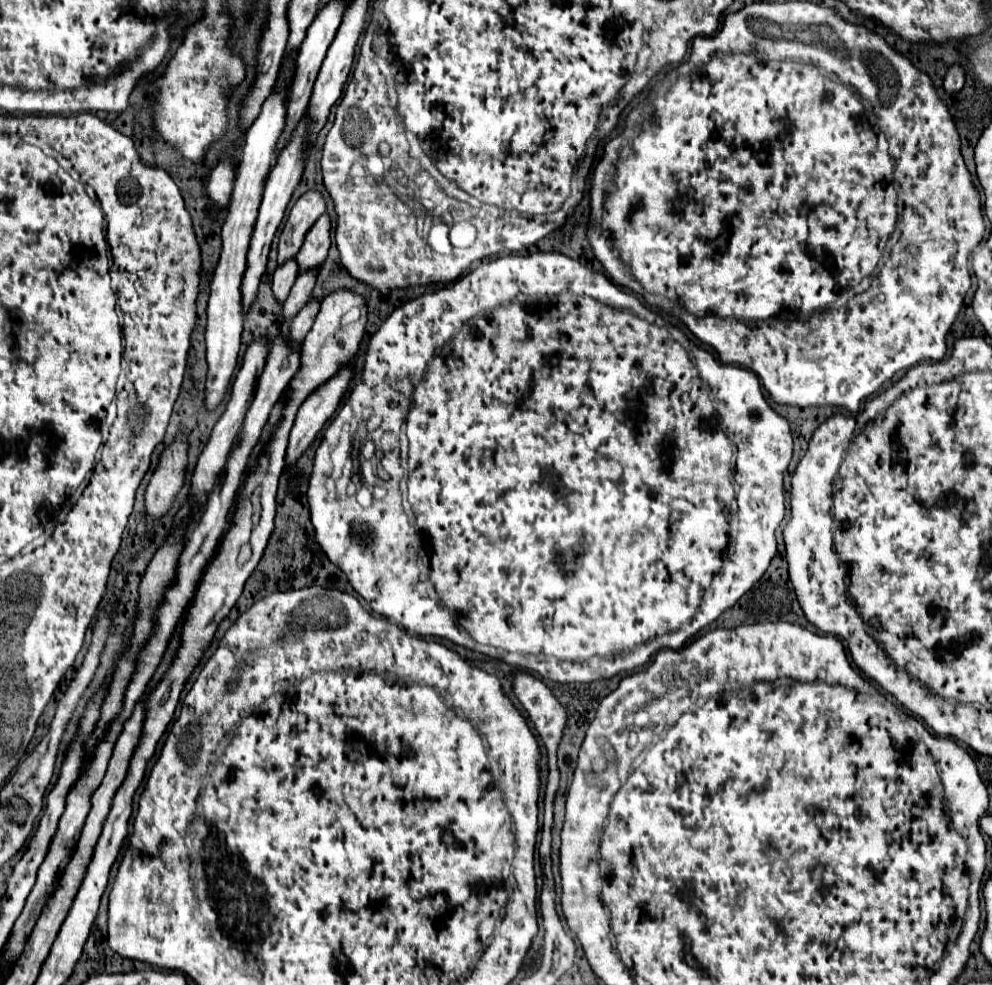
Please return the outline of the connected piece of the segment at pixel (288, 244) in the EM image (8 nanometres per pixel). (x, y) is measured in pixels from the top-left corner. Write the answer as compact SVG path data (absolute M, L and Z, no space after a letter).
M308 190L298 198L294 208L288 214L286 226L280 234L280 244L278 244L278 264L286 262L288 258L294 258L298 254L298 248L302 246L302 240L310 226L318 220L318 216L326 212L326 200L322 198L320 192Z

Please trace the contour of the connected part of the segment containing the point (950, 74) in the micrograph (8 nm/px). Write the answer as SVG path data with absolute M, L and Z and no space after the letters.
M952 64L950 68L948 68L948 72L946 72L946 78L944 78L944 88L948 90L948 92L956 92L956 90L960 90L962 86L964 86L964 68L962 68L962 64Z

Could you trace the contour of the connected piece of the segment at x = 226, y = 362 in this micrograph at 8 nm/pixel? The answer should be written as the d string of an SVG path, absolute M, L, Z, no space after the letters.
M290 52L286 56L286 62L282 62L276 84L270 92L270 96L262 104L260 116L254 120L254 124L246 132L246 146L242 154L242 162L238 166L234 192L230 200L230 212L222 226L222 254L220 262L214 270L214 280L210 286L210 300L208 300L208 326L206 326L206 360L208 360L208 380L206 380L206 404L210 410L214 410L230 384L232 372L236 368L238 352L240 352L240 336L242 336L242 324L244 324L244 306L242 306L242 276L246 272L246 254L250 248L254 224L258 218L258 208L262 202L264 186L268 172L272 168L272 160L276 158L276 144L284 132L286 116L288 116L288 96L290 86L296 72L296 58L298 52Z

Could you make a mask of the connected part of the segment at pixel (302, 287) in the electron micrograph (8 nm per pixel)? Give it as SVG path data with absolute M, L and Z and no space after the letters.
M310 268L310 270L304 270L302 274L298 274L298 278L284 302L284 318L292 320L292 316L310 300L312 288L316 282L316 274L318 274L318 268Z

